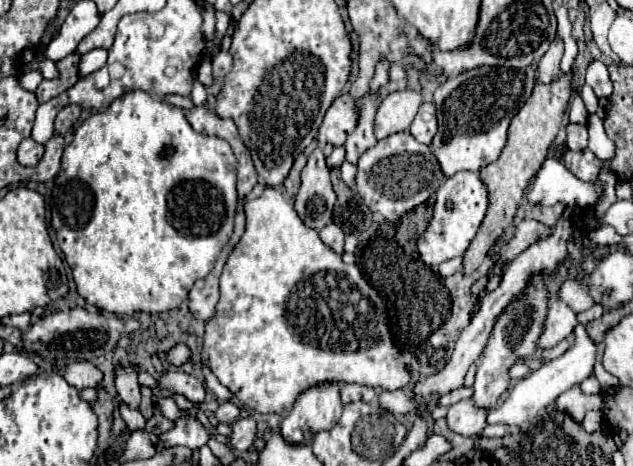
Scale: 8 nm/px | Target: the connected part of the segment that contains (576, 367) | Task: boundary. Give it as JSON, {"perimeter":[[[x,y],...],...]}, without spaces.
{"perimeter":[[[581,325],[575,327],[575,333],[579,333],[579,335],[575,337],[575,345],[569,351],[565,351],[559,359],[545,363],[541,369],[533,371],[529,377],[523,377],[515,383],[509,397],[501,405],[497,405],[495,409],[489,411],[489,417],[487,417],[489,423],[516,425],[520,430],[527,429],[529,425],[538,424],[547,417],[547,407],[553,404],[561,393],[565,393],[569,387],[579,385],[581,381],[585,381],[587,377],[593,375],[593,365],[595,365],[599,347],[589,339],[587,331]]]}

